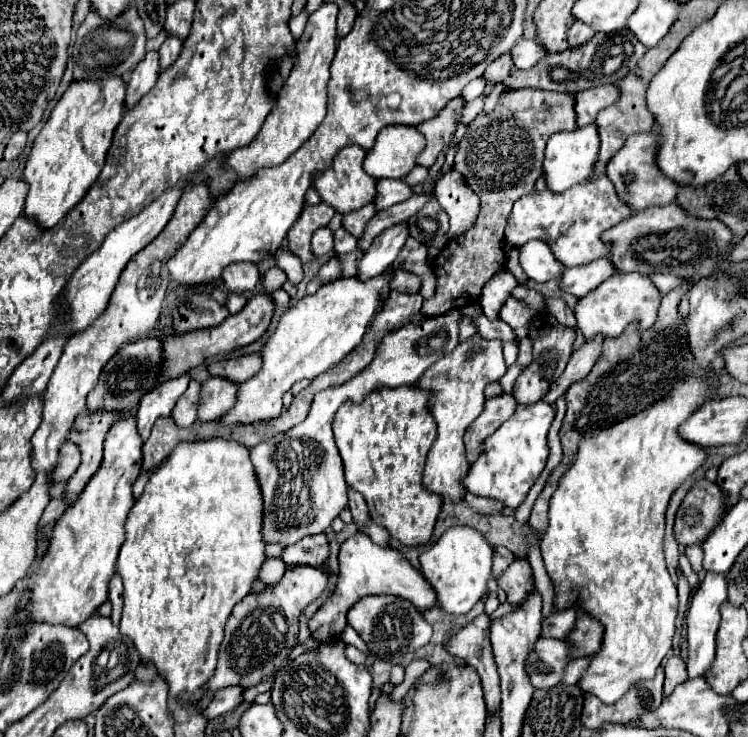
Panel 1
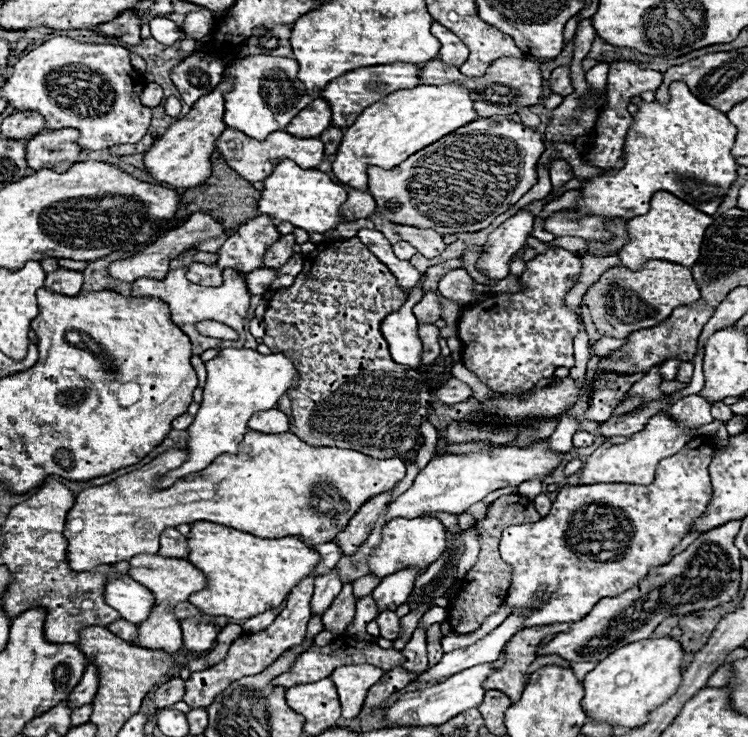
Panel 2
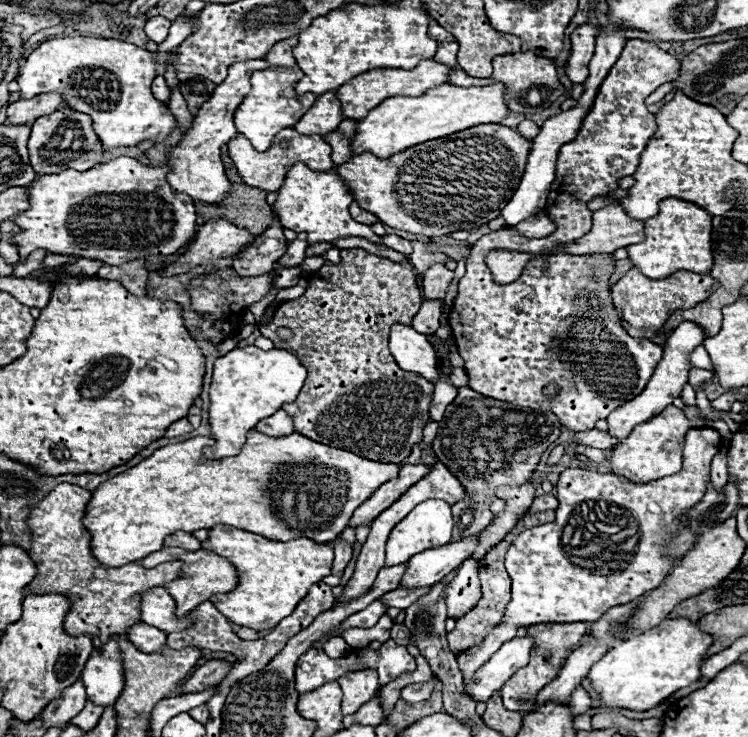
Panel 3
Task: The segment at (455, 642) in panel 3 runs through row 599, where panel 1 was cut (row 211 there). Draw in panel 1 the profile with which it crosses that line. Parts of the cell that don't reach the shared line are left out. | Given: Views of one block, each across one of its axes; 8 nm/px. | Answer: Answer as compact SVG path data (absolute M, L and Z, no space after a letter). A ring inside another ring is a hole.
M522 88L512 90L510 96L498 104L490 114L478 114L476 120L470 124L470 130L466 136L458 142L458 154L454 160L454 168L466 178L468 186L480 196L480 216L476 224L452 240L454 246L442 248L438 258L434 260L434 274L438 278L436 294L434 298L426 300L422 306L422 314L426 318L434 318L440 314L446 314L448 310L464 308L468 302L478 302L484 284L498 272L506 268L506 250L504 250L504 228L506 218L512 210L512 204L528 194L534 192L534 182L542 176L542 162L544 162L544 146L546 140L554 132L562 130L576 130L576 98L574 94L566 92L548 92L548 90L536 90L536 88Z

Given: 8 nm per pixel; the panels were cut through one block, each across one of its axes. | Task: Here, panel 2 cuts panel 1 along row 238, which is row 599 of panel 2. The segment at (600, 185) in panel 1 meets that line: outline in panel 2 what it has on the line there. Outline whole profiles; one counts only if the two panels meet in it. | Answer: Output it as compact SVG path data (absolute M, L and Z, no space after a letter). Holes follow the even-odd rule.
M696 436L690 440L676 456L664 458L656 468L656 478L648 486L636 484L588 484L588 486L564 486L558 498L552 502L552 510L538 522L508 526L502 532L500 554L504 562L512 566L512 586L506 596L512 612L526 608L534 600L534 592L540 584L548 584L542 598L534 602L530 616L524 626L540 626L554 622L576 622L582 620L602 598L618 596L620 592L632 588L642 580L650 568L668 564L672 560L670 552L688 534L688 526L696 522L712 496L708 466L716 448L706 436Z

